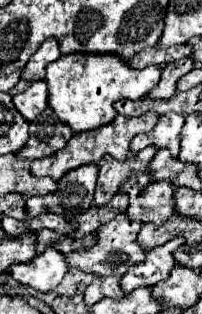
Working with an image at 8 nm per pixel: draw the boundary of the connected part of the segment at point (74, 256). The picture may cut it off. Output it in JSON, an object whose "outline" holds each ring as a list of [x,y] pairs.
{"outline":[[[126,212],[116,214],[110,222],[102,224],[98,228],[98,240],[94,242],[92,248],[80,248],[80,250],[68,254],[70,266],[76,266],[84,272],[94,272],[98,276],[108,276],[108,274],[124,276],[130,264],[138,264],[146,258],[146,250],[142,250],[136,240],[140,228],[142,228],[142,224],[138,224],[138,220],[130,220],[126,216]]]}

